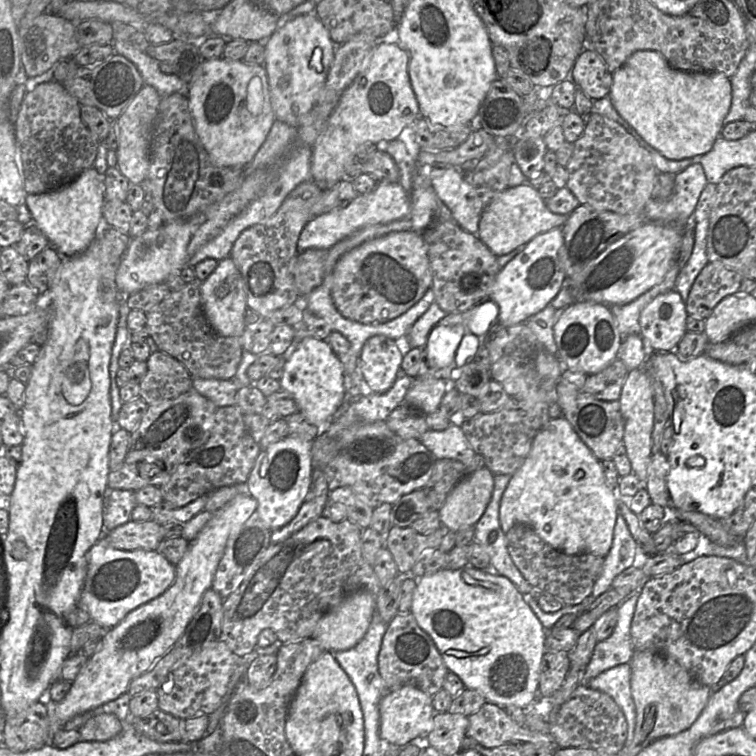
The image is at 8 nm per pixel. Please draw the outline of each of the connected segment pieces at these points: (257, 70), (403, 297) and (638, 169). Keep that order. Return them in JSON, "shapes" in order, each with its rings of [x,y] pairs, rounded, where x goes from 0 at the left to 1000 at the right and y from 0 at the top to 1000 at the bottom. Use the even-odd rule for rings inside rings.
{"shapes":[[[[267,79],[250,111],[249,136],[259,177],[287,221],[329,220],[365,159],[349,87],[320,79]]],[[[517,307],[452,337],[440,356],[438,392],[456,421],[481,429],[509,427],[534,415],[571,380],[571,356],[560,308]]],[[[782,148],[774,157],[774,171],[761,187],[759,198],[749,222],[751,238],[749,246],[765,263],[767,271],[779,272],[791,279],[808,279],[832,283],[851,279],[853,271],[864,262],[869,222],[860,202],[816,161]]]]}

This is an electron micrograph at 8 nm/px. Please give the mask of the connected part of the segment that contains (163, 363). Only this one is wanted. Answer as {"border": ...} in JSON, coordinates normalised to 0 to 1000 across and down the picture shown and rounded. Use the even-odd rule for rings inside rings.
{"border":[[[208,464],[193,476],[194,493],[184,507],[184,525],[197,537],[231,528],[254,515],[255,499],[228,471]]]}

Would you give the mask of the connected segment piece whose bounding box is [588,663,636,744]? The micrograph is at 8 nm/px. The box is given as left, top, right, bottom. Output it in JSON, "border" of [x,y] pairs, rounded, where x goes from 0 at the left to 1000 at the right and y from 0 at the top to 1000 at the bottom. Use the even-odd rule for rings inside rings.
{"border":[[[828,877],[798,888],[778,903],[783,911],[804,918],[823,939],[829,955],[827,984],[836,981],[841,956],[841,939],[835,919],[833,898],[835,882],[832,877]]]}

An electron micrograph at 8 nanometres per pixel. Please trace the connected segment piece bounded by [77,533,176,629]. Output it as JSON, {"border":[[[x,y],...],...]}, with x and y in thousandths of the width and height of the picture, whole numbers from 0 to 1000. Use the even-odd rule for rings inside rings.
{"border":[[[139,705],[115,730],[115,758],[102,803],[115,808],[120,821],[138,831],[148,832],[175,807],[216,786],[229,772],[231,762],[231,747],[225,745],[209,729],[149,725],[142,717]]]}

